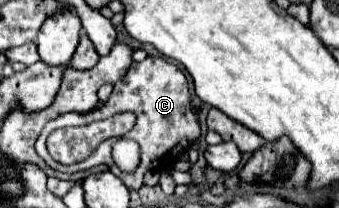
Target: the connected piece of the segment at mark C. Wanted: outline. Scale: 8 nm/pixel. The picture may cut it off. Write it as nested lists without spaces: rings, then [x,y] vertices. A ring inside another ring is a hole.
[[[147,56],[143,62],[133,62],[131,68],[127,70],[125,78],[119,80],[113,88],[113,94],[111,98],[99,106],[97,110],[91,110],[87,114],[63,114],[55,120],[51,120],[43,132],[39,134],[37,138],[37,154],[55,170],[59,172],[77,172],[77,170],[89,170],[97,164],[107,164],[109,170],[113,170],[115,176],[119,176],[123,180],[123,184],[127,188],[135,188],[139,190],[143,186],[143,174],[149,172],[149,170],[161,170],[169,164],[173,164],[179,154],[183,154],[195,140],[199,138],[199,122],[197,122],[197,116],[193,112],[193,108],[189,106],[189,88],[187,88],[187,78],[185,74],[173,64],[173,62],[167,62],[163,58],[153,58],[153,56]],[[121,112],[133,112],[137,116],[137,122],[133,126],[131,132],[127,132],[123,138],[131,138],[139,144],[141,148],[141,158],[143,162],[139,164],[139,168],[133,172],[133,174],[125,174],[121,172],[113,158],[111,158],[111,146],[115,140],[105,140],[87,160],[83,162],[77,162],[77,164],[61,164],[61,162],[55,162],[51,158],[51,154],[47,152],[47,136],[57,130],[57,128],[65,128],[65,126],[85,126],[85,124],[91,124],[91,122],[97,122],[97,120],[105,120],[113,114],[121,114]],[[161,160],[161,166],[155,166],[157,162]]]

